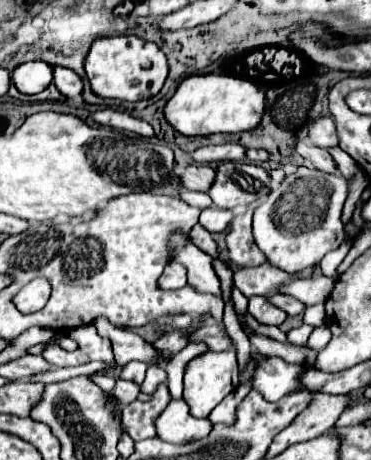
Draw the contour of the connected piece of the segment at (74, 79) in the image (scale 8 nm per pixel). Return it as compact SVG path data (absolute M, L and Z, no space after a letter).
M54 66L54 86L66 98L74 98L82 92L82 80L78 78L78 74L74 74L70 68L62 68L62 66Z

